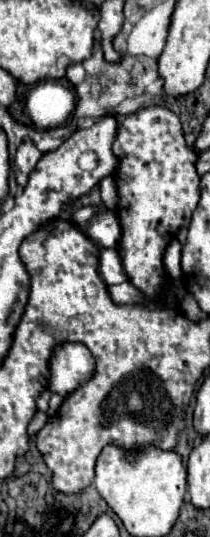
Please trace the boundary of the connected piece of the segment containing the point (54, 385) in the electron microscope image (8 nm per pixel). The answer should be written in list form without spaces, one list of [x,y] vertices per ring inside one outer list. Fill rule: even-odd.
[[[67,342],[63,346],[57,346],[53,352],[49,390],[65,398],[81,384],[85,384],[93,374],[95,358],[87,350],[87,346]]]

